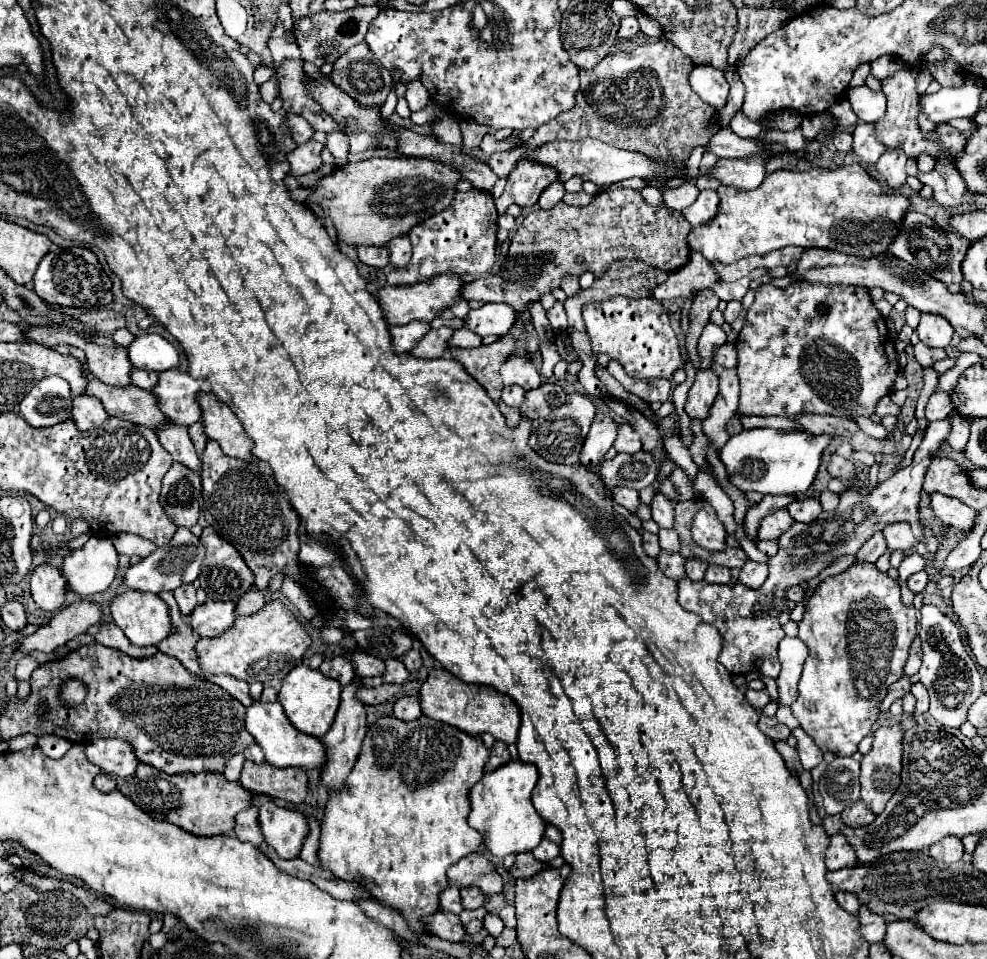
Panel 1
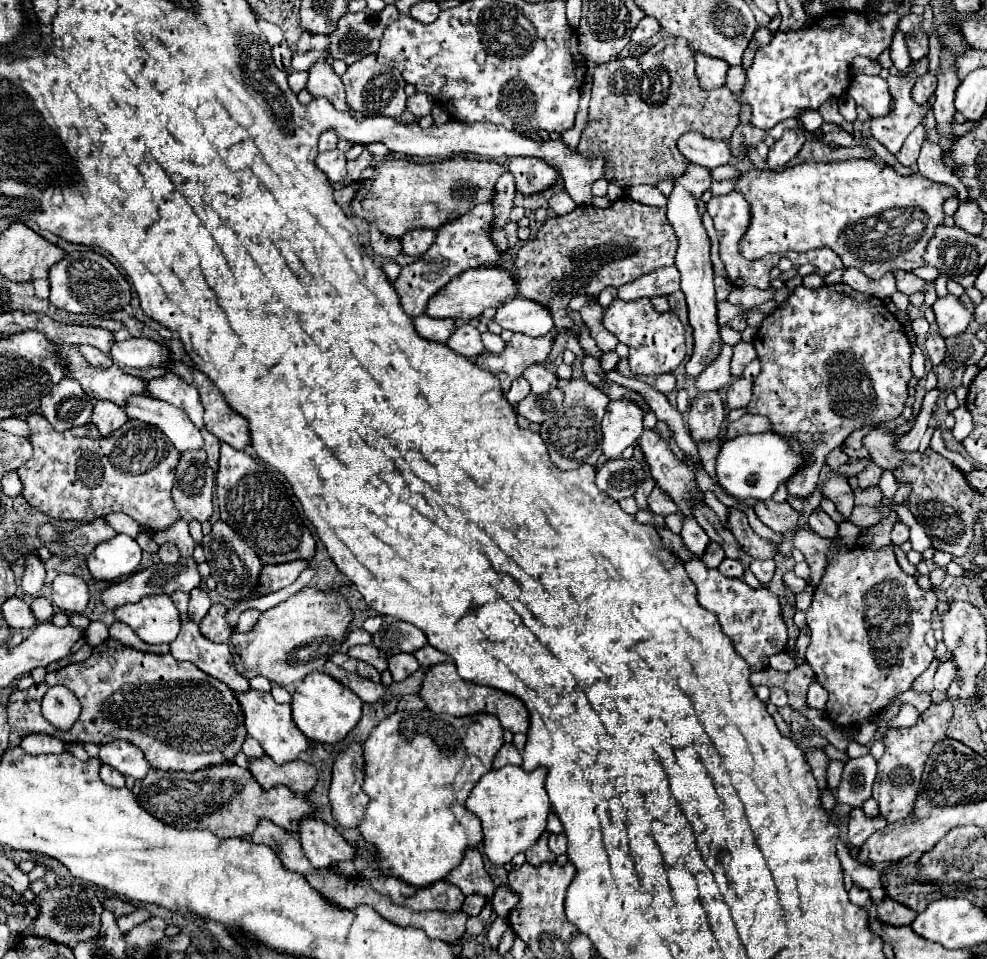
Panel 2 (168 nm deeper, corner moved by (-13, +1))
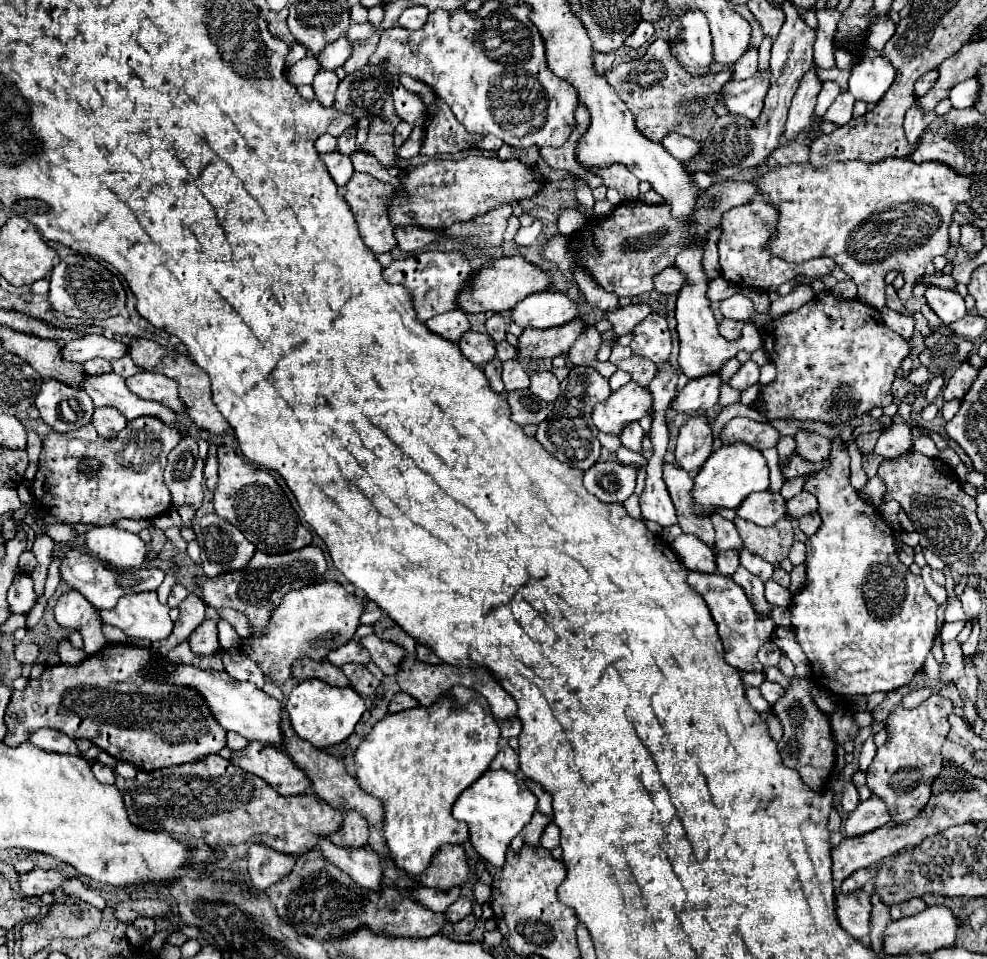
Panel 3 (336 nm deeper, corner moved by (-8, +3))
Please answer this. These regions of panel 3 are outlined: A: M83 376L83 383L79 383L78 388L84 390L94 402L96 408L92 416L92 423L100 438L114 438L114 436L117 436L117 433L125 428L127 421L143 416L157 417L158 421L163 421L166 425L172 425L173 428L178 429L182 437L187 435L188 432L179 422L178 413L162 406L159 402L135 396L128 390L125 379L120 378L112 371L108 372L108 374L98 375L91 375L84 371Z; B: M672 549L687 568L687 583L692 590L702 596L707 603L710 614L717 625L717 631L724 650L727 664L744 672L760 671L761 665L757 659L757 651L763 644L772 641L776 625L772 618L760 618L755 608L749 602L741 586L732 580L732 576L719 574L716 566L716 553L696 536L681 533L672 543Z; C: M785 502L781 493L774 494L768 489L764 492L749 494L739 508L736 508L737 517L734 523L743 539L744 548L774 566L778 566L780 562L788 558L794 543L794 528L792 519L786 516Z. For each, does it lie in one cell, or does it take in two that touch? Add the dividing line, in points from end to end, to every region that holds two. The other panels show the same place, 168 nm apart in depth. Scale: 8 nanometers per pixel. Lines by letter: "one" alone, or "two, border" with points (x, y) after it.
A: two, border (96, 407), (115, 407), (128, 420)
B: two, border (688, 571), (693, 570), (702, 573), (717, 571)
C: two, border (785, 515), (767, 526), (753, 523), (743, 517), (737, 517)

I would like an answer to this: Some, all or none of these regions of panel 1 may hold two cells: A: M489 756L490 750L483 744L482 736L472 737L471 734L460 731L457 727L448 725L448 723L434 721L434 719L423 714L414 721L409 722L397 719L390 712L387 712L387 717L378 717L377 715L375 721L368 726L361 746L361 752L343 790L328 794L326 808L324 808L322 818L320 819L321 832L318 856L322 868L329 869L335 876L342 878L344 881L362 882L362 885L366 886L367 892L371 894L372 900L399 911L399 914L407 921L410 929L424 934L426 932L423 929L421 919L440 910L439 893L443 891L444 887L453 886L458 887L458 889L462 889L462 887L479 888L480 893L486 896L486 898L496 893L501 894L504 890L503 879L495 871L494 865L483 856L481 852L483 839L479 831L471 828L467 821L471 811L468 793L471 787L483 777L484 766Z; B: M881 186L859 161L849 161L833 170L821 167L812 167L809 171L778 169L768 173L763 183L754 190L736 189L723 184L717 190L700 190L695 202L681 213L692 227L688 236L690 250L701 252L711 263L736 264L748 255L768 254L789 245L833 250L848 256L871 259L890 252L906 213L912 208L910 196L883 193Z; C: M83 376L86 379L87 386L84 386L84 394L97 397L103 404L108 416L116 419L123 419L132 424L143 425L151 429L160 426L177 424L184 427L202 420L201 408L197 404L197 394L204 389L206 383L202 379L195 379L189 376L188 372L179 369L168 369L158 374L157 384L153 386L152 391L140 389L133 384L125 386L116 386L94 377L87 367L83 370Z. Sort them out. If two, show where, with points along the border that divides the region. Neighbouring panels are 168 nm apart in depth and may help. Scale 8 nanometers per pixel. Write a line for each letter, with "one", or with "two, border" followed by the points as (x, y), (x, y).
A: two, border (480, 851), (471, 851), (465, 854), (446, 871), (445, 874), (449, 885)
B: two, border (717, 190), (719, 206), (716, 214), (706, 225), (692, 228)
C: two, border (152, 391), (160, 412), (171, 423)

